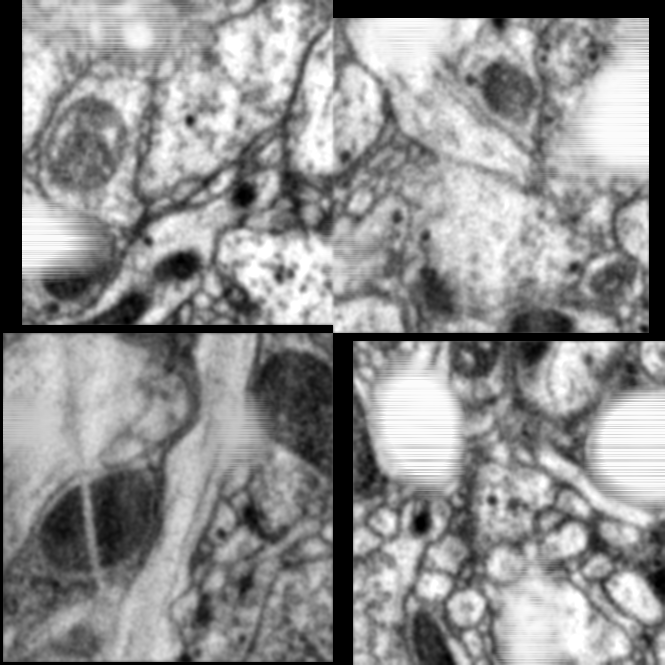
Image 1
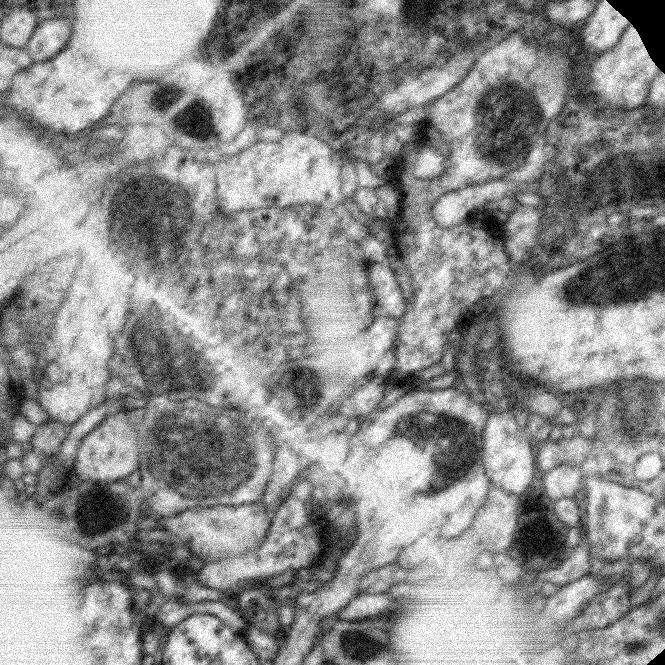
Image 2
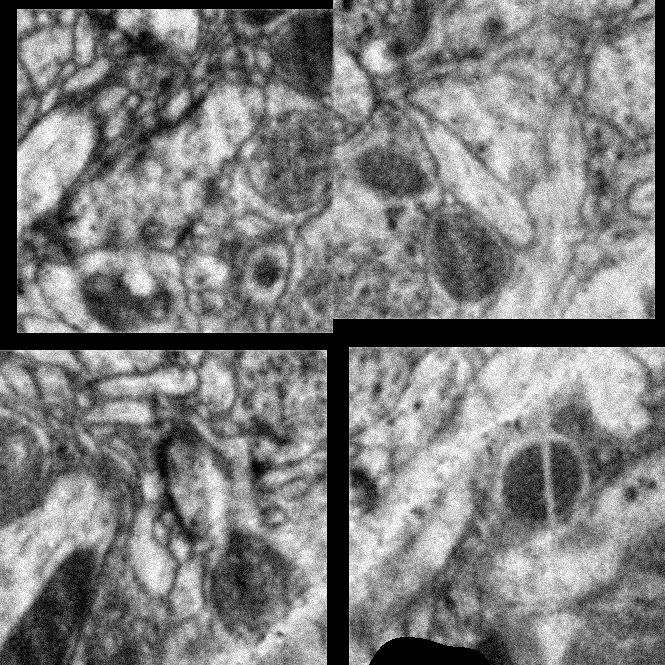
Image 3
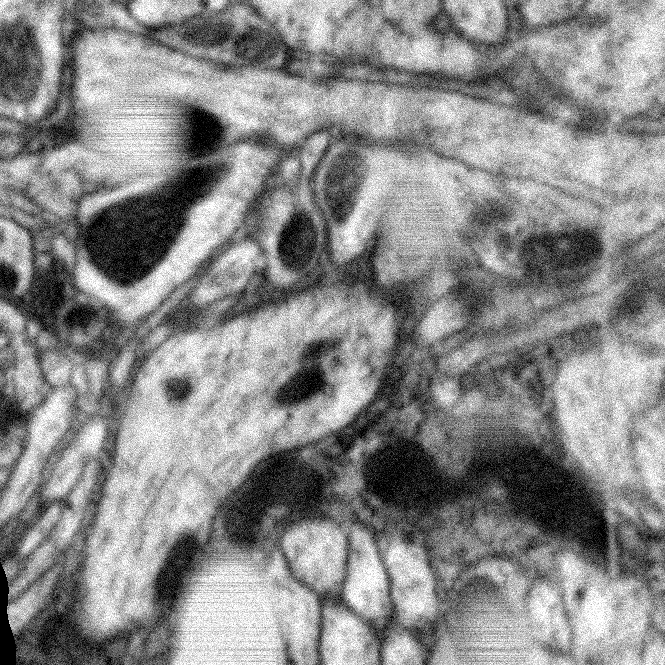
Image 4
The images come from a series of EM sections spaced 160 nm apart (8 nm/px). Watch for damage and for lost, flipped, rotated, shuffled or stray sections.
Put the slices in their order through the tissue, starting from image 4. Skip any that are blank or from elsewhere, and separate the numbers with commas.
4, 2, 3, 1

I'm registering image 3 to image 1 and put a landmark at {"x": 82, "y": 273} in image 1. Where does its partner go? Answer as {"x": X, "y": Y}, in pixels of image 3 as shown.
{"x": 314, "y": 44}

